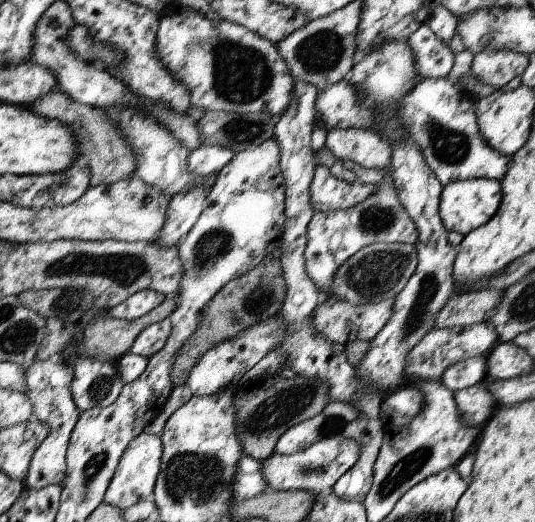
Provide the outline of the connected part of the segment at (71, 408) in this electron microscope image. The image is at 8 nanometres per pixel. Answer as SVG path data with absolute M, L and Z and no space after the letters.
M58 354L48 360L37 360L29 365L26 373L26 396L32 407L29 420L46 424L49 428L47 437L33 452L27 475L23 481L25 488L38 490L51 484L62 485L66 472L66 451L70 444L70 435L80 416L78 407L72 398L71 382L74 378L74 367L63 363Z

